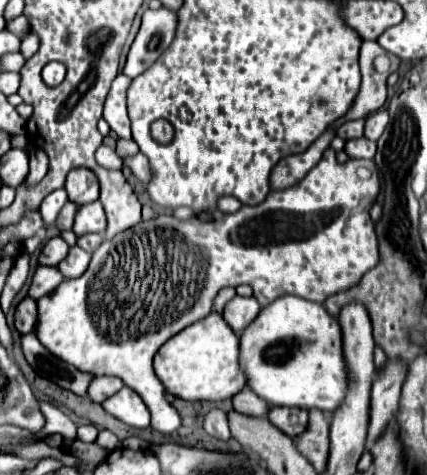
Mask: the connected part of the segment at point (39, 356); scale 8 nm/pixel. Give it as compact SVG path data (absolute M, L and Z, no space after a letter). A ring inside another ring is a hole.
M35 334L23 336L21 346L23 346L23 354L25 354L27 362L39 376L55 382L57 386L61 386L65 390L71 390L77 396L87 396L87 388L89 388L91 380L95 378L95 374L81 372L81 370L73 368L71 364L65 364L57 356L51 356L51 352L47 352L47 348L43 348L43 344L39 344L39 338Z

